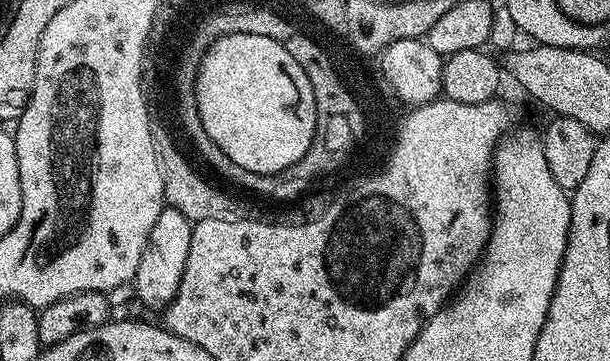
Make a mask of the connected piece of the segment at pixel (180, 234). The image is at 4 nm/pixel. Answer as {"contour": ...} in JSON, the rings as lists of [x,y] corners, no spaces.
{"contour":[[[167,206],[162,214],[158,214],[158,222],[154,222],[150,229],[150,238],[146,238],[146,250],[142,250],[134,281],[135,299],[140,299],[146,307],[163,310],[178,294],[178,286],[186,270],[186,258],[190,254],[192,225],[193,221],[188,220],[186,214]]]}

